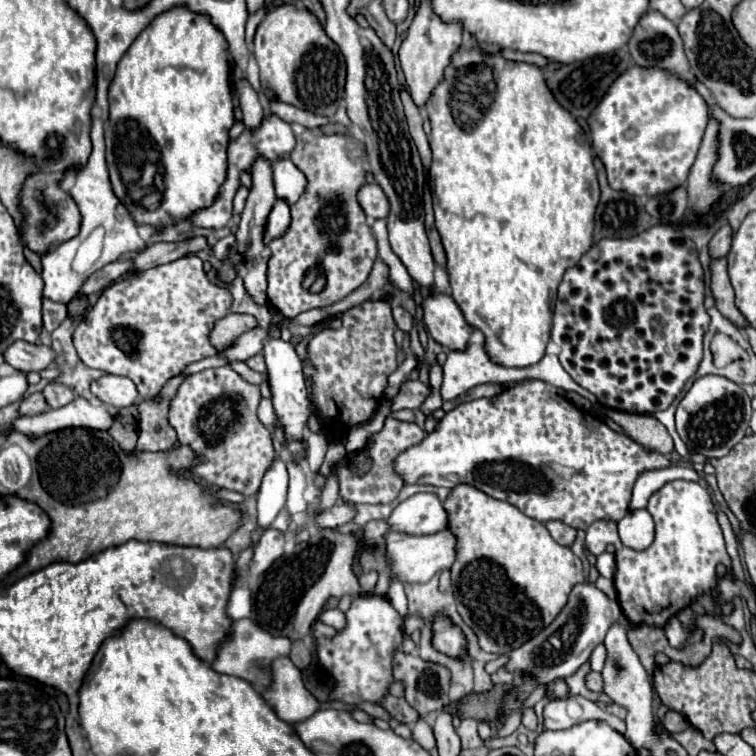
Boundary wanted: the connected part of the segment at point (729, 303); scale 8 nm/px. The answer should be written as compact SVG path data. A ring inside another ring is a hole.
M713 258L711 260L711 294L715 298L717 310L727 316L731 322L735 322L739 328L747 326L747 320L733 304L733 288L727 276L727 260L725 258Z

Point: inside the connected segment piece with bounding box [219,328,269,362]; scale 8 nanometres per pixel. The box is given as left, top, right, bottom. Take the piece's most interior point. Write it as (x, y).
(248, 344)

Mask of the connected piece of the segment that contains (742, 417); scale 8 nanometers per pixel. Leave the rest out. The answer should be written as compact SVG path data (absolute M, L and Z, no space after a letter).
M703 376L693 382L689 392L683 396L683 400L677 404L675 422L677 422L677 434L687 444L689 452L699 452L713 458L723 458L727 452L743 440L749 428L751 418L751 398L745 394L745 390L723 378L723 376Z

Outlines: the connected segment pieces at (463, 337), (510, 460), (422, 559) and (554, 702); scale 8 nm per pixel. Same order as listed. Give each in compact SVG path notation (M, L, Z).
M431 292L421 300L423 322L429 334L445 348L463 348L473 328L465 322L463 312L449 294Z
M523 380L493 398L471 400L447 412L431 434L395 458L393 470L405 484L453 488L465 482L497 500L517 506L539 522L561 520L575 530L587 530L597 520L619 522L629 510L631 488L637 476L643 470L665 468L669 464L667 456L659 452L649 454L625 434L613 432L605 422L587 412L583 414L565 396L551 390L547 382Z
M443 530L435 536L403 536L399 532L385 534L385 562L389 566L391 582L427 582L437 572L451 568L455 562L455 538Z
M583 696L551 698L543 710L543 726L547 730L565 730L593 718L613 722L613 718L607 712L603 712L595 702Z

